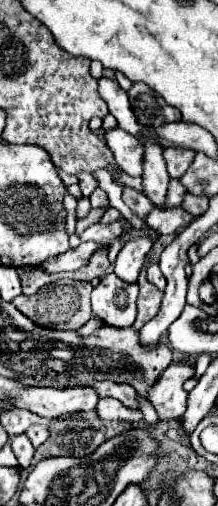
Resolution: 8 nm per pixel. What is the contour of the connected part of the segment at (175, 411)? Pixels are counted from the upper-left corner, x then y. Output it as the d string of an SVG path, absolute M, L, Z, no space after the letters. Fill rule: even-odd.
M188 359L174 361L168 371L160 377L160 383L148 391L148 401L158 411L160 419L180 419L186 407L188 393L182 389L186 379L192 379L196 373L194 363Z

